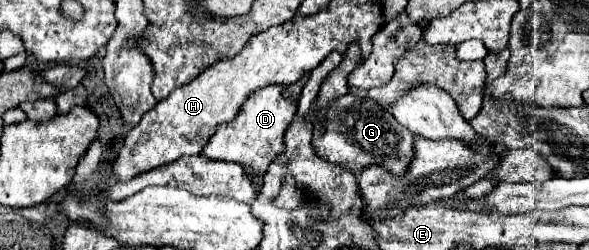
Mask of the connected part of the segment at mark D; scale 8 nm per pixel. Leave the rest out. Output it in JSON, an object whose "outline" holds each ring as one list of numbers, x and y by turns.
{"outline":[[276,83,266,85,260,91,254,91,244,101,238,115,216,131,216,135,204,147,202,155,206,155,208,159,242,163,242,167,246,167,246,171,254,171,254,175,264,173,268,165,274,161,274,157,282,153,284,133,290,127,298,107,296,99,290,99,284,95,286,91,288,91,288,85,276,85]]}

